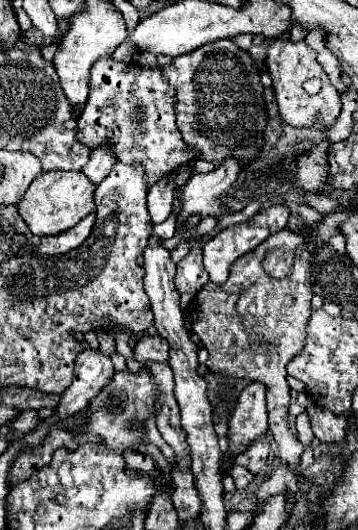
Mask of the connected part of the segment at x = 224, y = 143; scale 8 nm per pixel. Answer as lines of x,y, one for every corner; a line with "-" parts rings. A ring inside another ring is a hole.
232,39
212,41
210,45
202,45
194,49
194,53
186,53
186,57
176,57
172,63
162,67
162,75
176,89
176,125
182,133
186,145
194,153
194,159
210,161
214,167
222,165
226,157
238,159
238,163
250,165
256,161
262,145
264,145
264,129
268,125
268,111
264,103
264,85
260,83
260,71
254,65
254,59
248,51
240,49

